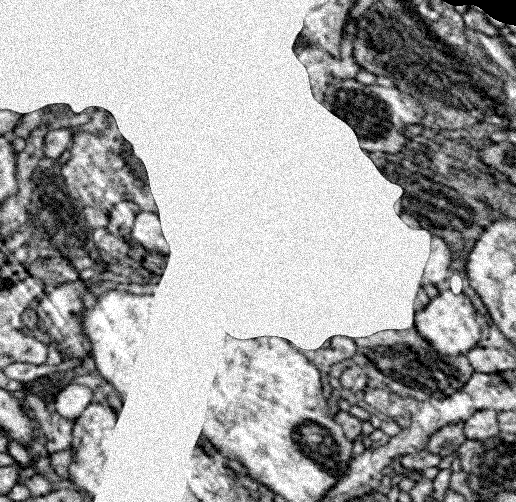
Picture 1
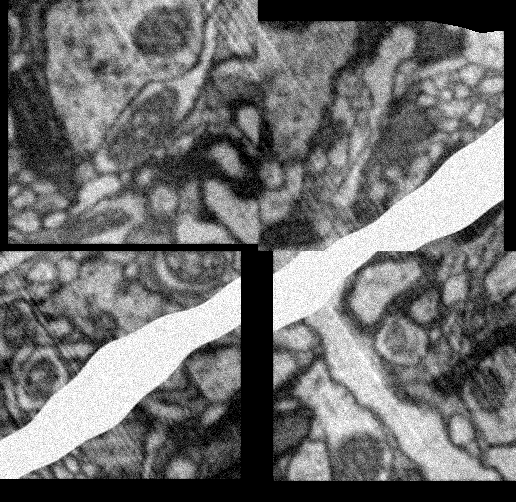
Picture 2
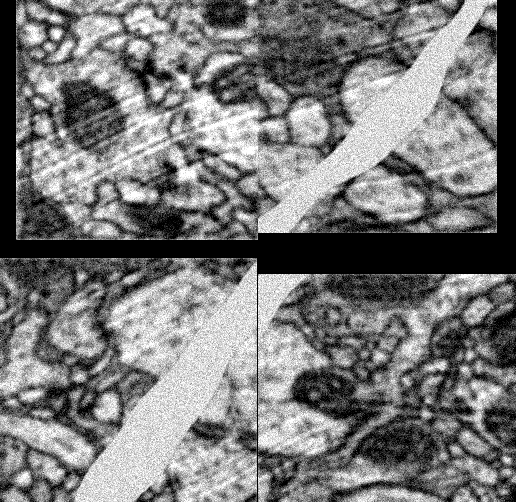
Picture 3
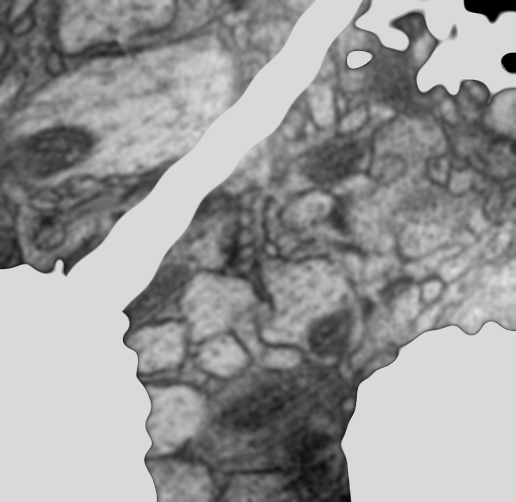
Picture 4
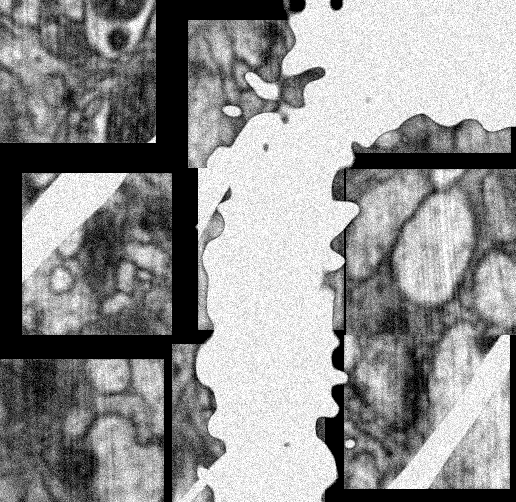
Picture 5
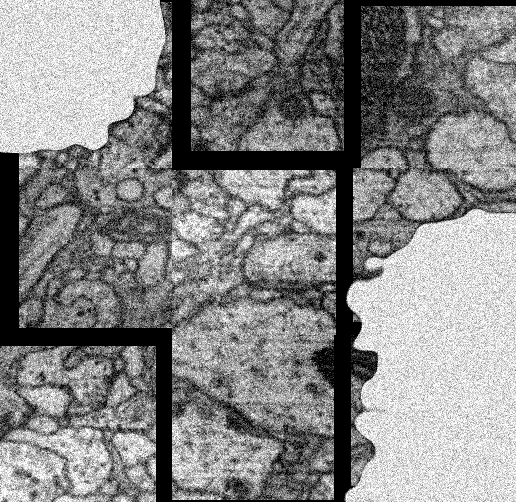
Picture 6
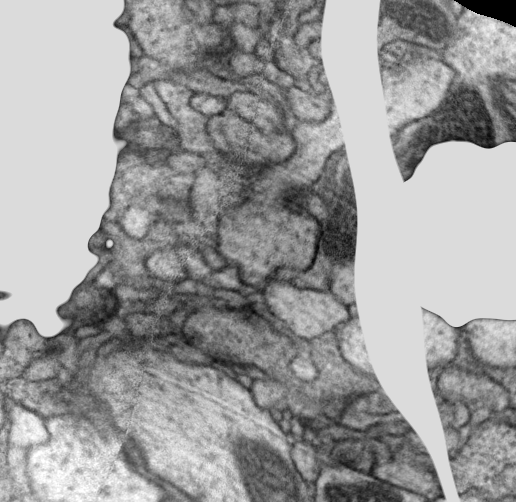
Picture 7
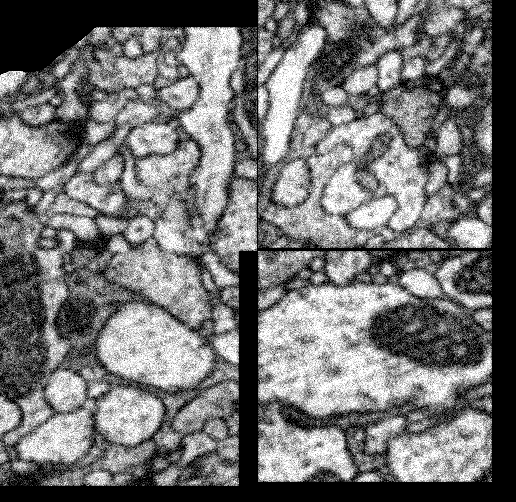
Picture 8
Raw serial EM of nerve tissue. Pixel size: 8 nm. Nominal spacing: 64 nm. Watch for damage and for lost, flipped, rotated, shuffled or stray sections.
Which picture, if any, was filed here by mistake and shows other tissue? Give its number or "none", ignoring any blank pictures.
2

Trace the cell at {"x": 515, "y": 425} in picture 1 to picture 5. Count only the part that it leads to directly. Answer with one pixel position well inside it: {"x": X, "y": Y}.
{"x": 3, "y": 1}

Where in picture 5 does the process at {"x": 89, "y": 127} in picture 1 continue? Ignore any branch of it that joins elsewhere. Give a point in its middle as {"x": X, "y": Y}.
{"x": 29, "y": 319}

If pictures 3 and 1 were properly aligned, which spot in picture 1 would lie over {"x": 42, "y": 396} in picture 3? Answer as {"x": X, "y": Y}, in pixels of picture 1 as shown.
{"x": 16, "y": 364}

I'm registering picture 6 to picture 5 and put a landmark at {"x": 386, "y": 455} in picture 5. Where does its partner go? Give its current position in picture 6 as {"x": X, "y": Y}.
{"x": 218, "y": 251}

